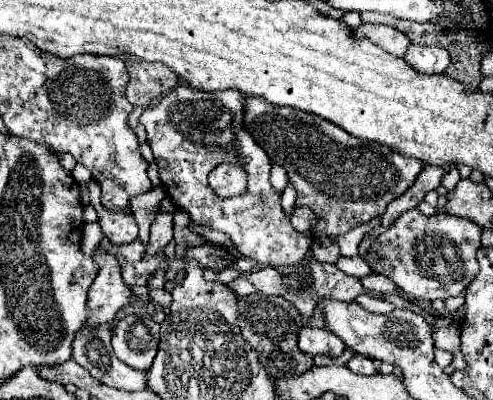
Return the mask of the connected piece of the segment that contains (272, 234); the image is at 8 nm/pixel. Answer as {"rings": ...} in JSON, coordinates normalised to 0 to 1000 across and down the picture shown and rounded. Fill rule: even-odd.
{"rings":[[[361,215],[316,265],[288,280],[288,310],[300,330],[300,360],[320,410],[320,440],[361,525],[385,540],[398,565],[458,580],[479,625],[527,665],[604,660],[633,595],[600,580],[568,515],[568,485],[548,465],[548,395],[491,320],[495,235],[479,225],[410,230],[385,215]],[[450,405],[483,410],[503,435],[503,470],[475,495],[446,495],[422,465],[422,430]]]}

